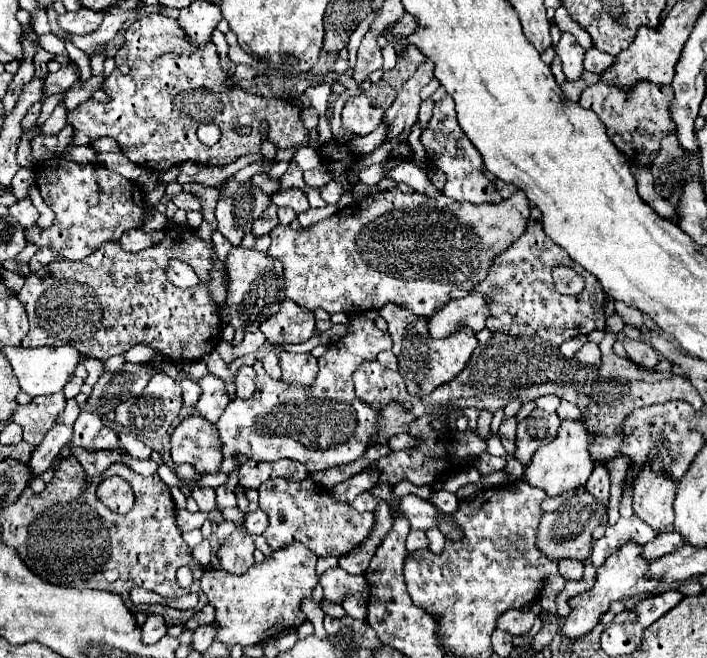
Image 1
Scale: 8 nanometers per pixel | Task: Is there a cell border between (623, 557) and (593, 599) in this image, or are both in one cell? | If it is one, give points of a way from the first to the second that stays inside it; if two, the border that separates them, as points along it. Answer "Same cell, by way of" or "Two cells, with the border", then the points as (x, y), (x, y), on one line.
Same cell, by way of (610, 582)

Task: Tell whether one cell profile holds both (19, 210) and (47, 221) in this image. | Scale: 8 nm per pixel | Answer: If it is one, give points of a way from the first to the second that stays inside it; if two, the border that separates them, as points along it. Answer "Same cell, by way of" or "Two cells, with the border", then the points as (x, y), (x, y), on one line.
Two cells, with the border (29, 196), (33, 205), (35, 205), (40, 213), (36, 225)

